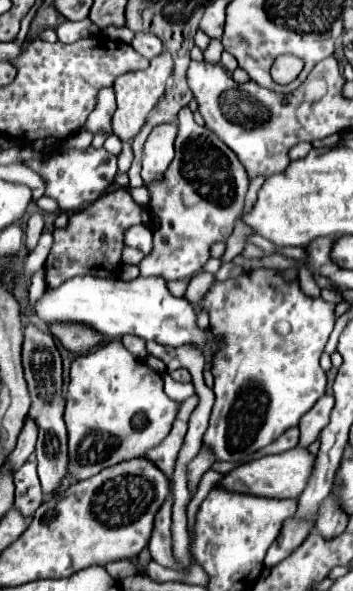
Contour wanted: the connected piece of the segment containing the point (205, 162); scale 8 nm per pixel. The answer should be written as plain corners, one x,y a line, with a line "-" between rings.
184,106
178,112
178,138
176,138
176,156
168,166
162,180
146,184
150,192
148,208
158,216
160,230
154,232
152,252
138,264
140,276
162,276
164,280
182,280
202,270
210,260
210,246
216,242
226,242
234,230
236,218
242,214
244,196
248,192
248,176
242,168
236,154
220,142
214,132
198,126
192,118
190,106

